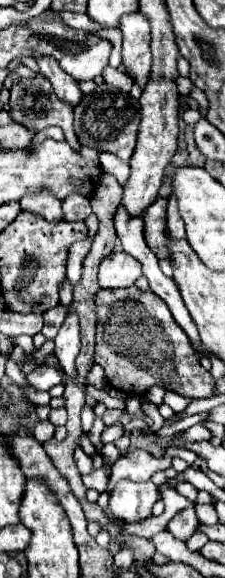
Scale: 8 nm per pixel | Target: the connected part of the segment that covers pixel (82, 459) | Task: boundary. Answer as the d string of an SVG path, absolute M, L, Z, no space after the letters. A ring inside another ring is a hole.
M77 450L77 452L75 452L75 464L77 464L77 468L79 468L81 474L89 474L89 472L95 470L91 458L89 458L83 450Z

